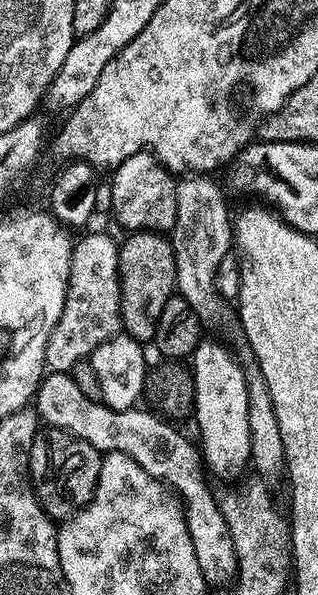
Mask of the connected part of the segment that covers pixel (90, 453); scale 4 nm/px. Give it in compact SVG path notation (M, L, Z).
M41 427L34 438L34 446L30 446L30 462L28 463L28 475L36 500L42 506L46 515L53 521L64 522L82 511L94 498L96 483L100 477L100 462L102 454L90 442L78 438L74 434L64 432L61 428Z

